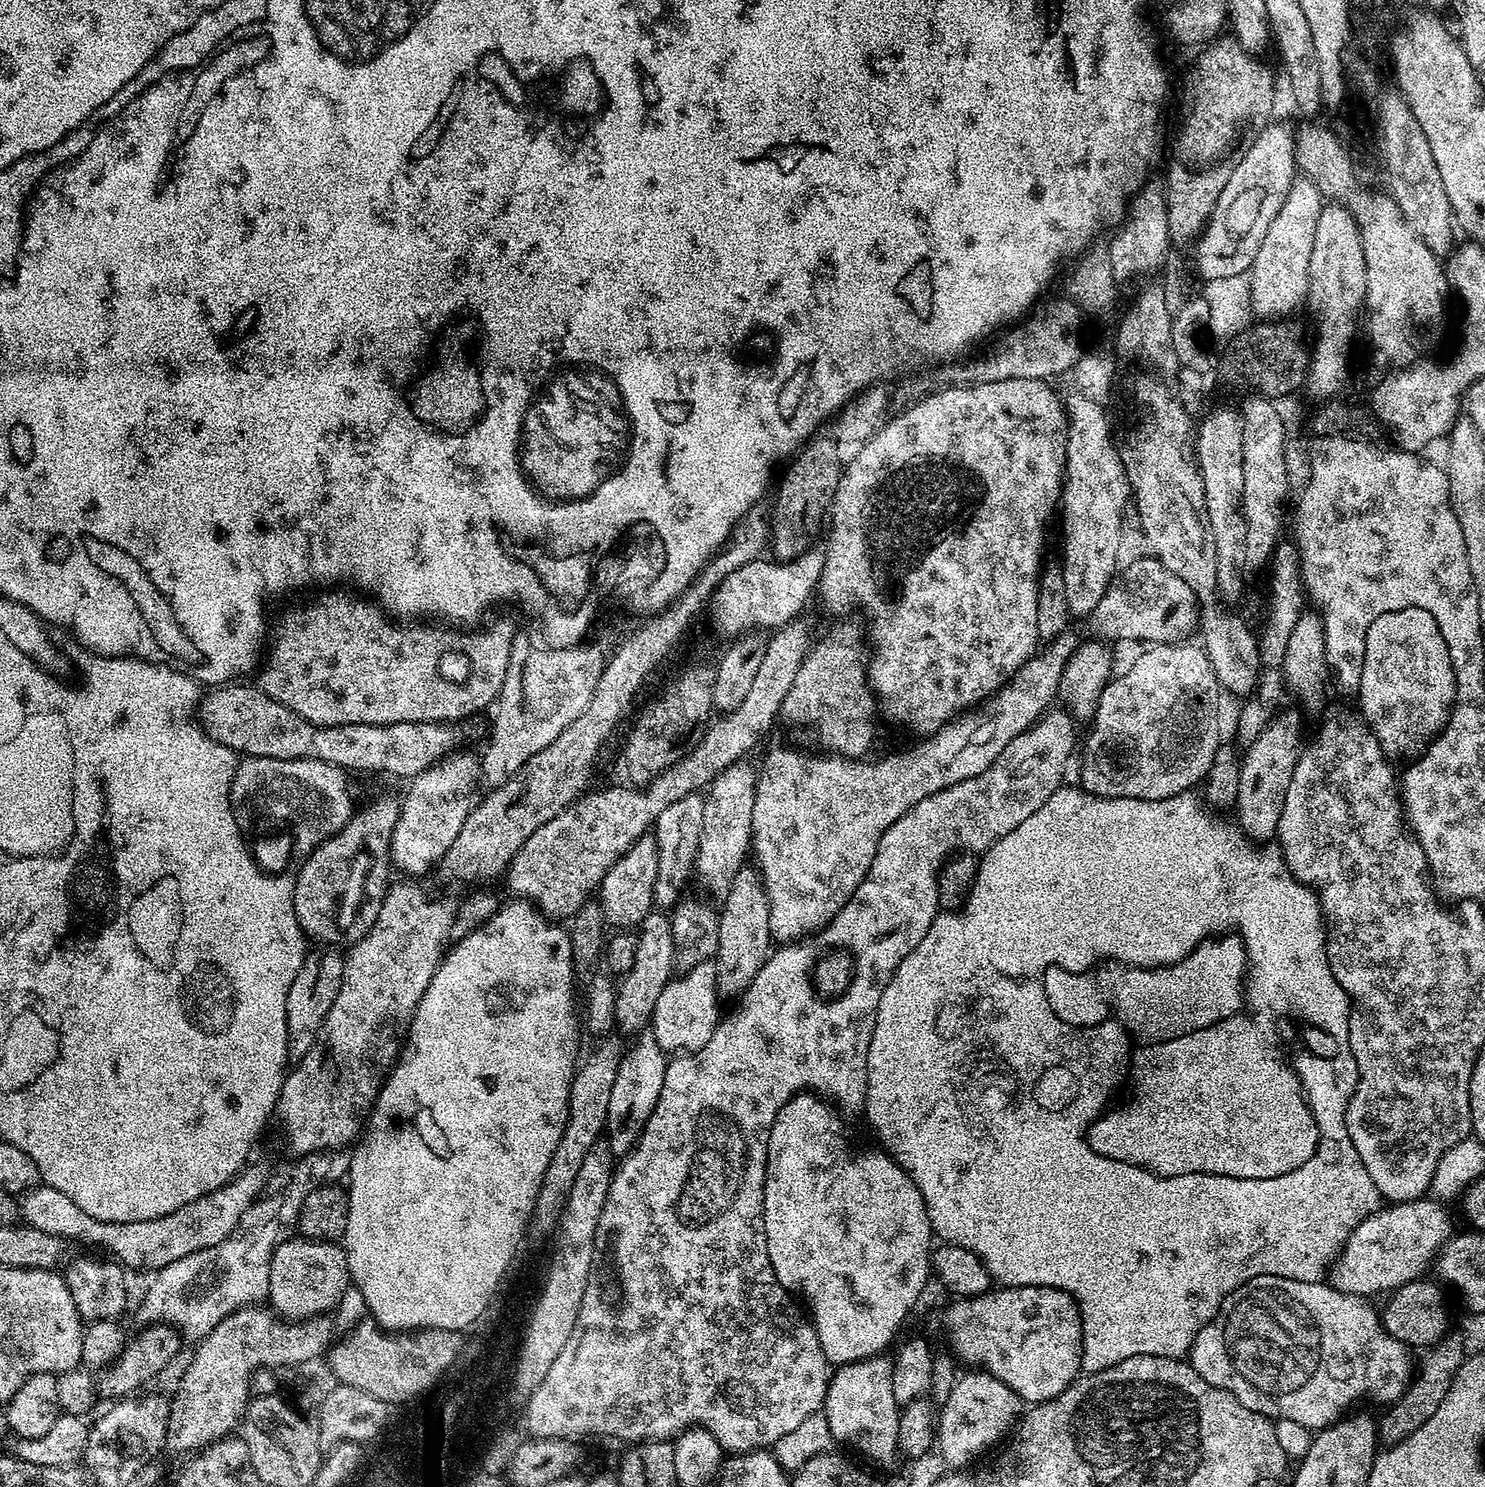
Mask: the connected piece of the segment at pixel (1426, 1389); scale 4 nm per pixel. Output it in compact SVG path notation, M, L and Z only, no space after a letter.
M1456 1334L1446 1336L1427 1352L1429 1353L1423 1358L1421 1364L1419 1361L1415 1376L1402 1398L1391 1405L1382 1418L1377 1419L1377 1439L1383 1447L1389 1448L1400 1444L1437 1413L1438 1406L1442 1404L1442 1399L1449 1392L1449 1387L1466 1358L1462 1341Z

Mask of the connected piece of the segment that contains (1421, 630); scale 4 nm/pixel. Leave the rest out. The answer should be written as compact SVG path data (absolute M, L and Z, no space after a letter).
M1406 607L1379 615L1370 624L1366 632L1366 651L1356 699L1365 724L1379 738L1379 744L1387 755L1406 754L1414 749L1417 751L1443 729L1455 705L1456 672L1446 640L1429 611L1420 607Z

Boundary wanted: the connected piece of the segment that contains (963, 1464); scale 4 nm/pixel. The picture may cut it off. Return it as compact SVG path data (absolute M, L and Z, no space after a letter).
M968 1370L965 1372L968 1373L966 1373L965 1376L963 1373L963 1375L957 1379L953 1389L950 1390L950 1398L947 1398L945 1404L938 1409L935 1447L938 1449L940 1459L952 1470L967 1469L969 1465L973 1463L971 1460L974 1459L975 1456L982 1455L987 1448L993 1447L992 1449L995 1449L997 1445L1009 1435L1014 1421L1022 1412L1020 1396L1014 1394L1014 1390L1010 1390L1010 1386L1006 1386L1006 1382L998 1382L998 1378L994 1378L983 1370Z

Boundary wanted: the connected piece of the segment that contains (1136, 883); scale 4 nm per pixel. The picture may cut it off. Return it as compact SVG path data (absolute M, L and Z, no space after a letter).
M1062 786L1057 792L1050 794L1046 803L1039 810L1034 810L1034 814L1030 814L1030 818L1026 818L1022 826L1010 830L1010 834L1003 836L997 844L991 844L988 851L979 857L976 877L962 907L959 910L944 910L936 915L930 930L926 930L926 938L922 938L922 942L918 942L914 950L904 955L886 990L882 990L868 1051L866 1117L868 1116L869 1126L880 1139L879 1147L896 1160L898 1166L906 1170L914 1186L918 1186L918 1194L922 1194L932 1231L943 1243L957 1244L978 1254L997 1285L1005 1288L1042 1286L1057 1288L1072 1295L1080 1309L1080 1325L1084 1326L1088 1324L1088 1320L1092 1320L1092 1364L1096 1364L1096 1372L1101 1372L1135 1356L1187 1357L1192 1351L1194 1338L1200 1333L1202 1326L1206 1326L1220 1313L1226 1297L1254 1278L1277 1276L1294 1278L1294 1282L1323 1281L1329 1275L1329 1269L1340 1255L1351 1232L1381 1207L1382 1197L1378 1186L1374 1186L1370 1179L1370 1174L1366 1174L1366 1166L1362 1166L1362 1158L1358 1158L1354 1142L1348 1140L1346 1110L1350 1098L1356 1093L1356 1083L1360 1077L1350 1054L1332 1060L1301 1054L1294 1060L1296 1076L1304 1088L1308 1108L1314 1114L1314 1122L1320 1131L1320 1145L1317 1146L1316 1153L1306 1161L1308 1168L1298 1166L1298 1170L1273 1180L1234 1186L1231 1176L1215 1176L1205 1172L1157 1176L1147 1168L1099 1156L1088 1148L1086 1137L1089 1126L1104 1115L1113 1103L1112 1095L1129 1075L1130 1033L1112 1018L1092 1027L1078 1028L1056 1017L1047 1005L1046 994L1043 992L1044 969L1060 965L1063 968L1085 970L1084 968L1091 969L1097 962L1104 961L1119 962L1134 968L1166 968L1169 964L1177 964L1179 960L1188 957L1203 940L1235 930L1248 952L1246 1000L1249 1005L1256 1007L1253 1009L1257 1013L1277 1012L1280 1016L1297 1016L1304 1020L1302 1022L1305 1025L1320 1027L1338 1041L1344 1042L1348 1038L1348 1019L1352 1006L1346 990L1338 986L1330 970L1326 954L1328 938L1320 899L1311 888L1296 881L1279 851L1256 852L1257 845L1241 831L1240 825L1231 819L1223 820L1220 817L1223 815L1210 810L1209 805L1191 791L1162 798L1160 801L1146 801L1126 796L1108 799L1089 795L1076 786L1068 787Z

